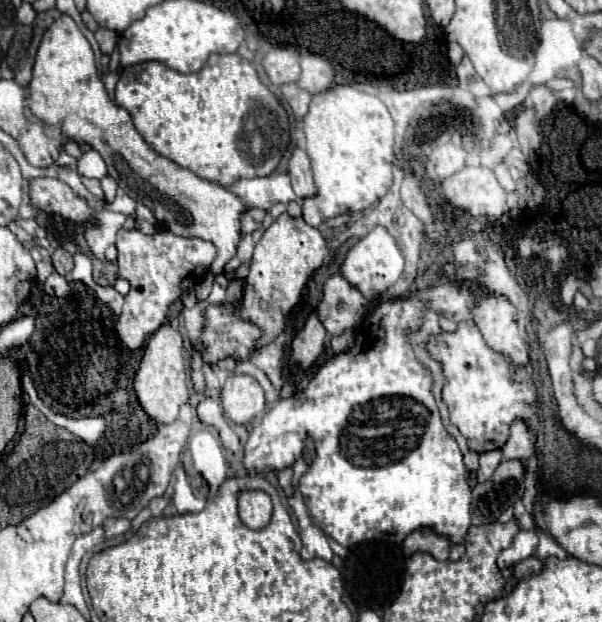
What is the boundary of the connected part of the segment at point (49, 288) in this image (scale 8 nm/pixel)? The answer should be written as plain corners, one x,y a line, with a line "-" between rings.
53,272
53,274
45,280
43,290
45,290
49,296
68,297
71,295
71,288
69,288
67,280
65,280
63,276
59,276
57,272

